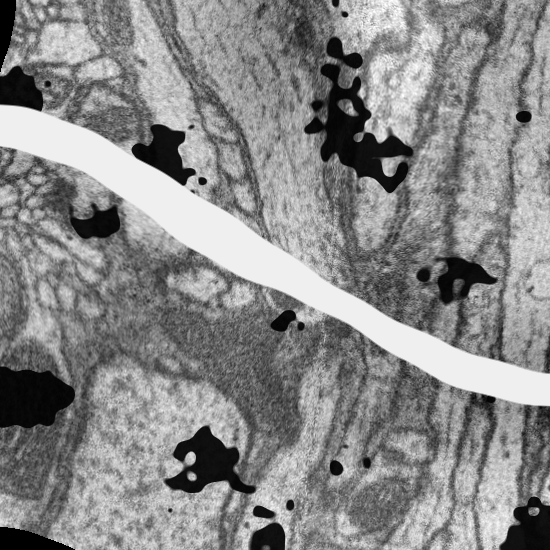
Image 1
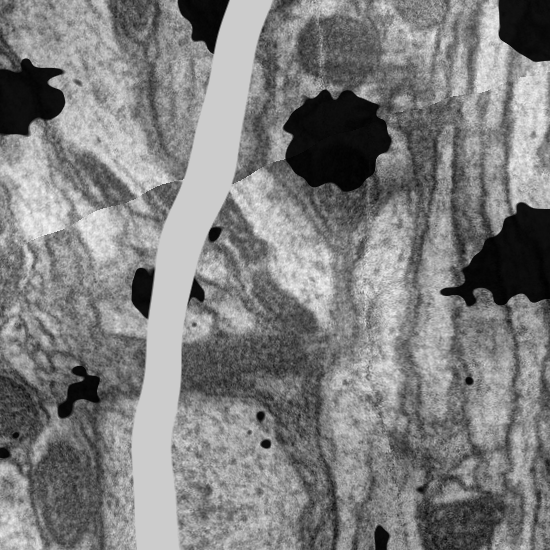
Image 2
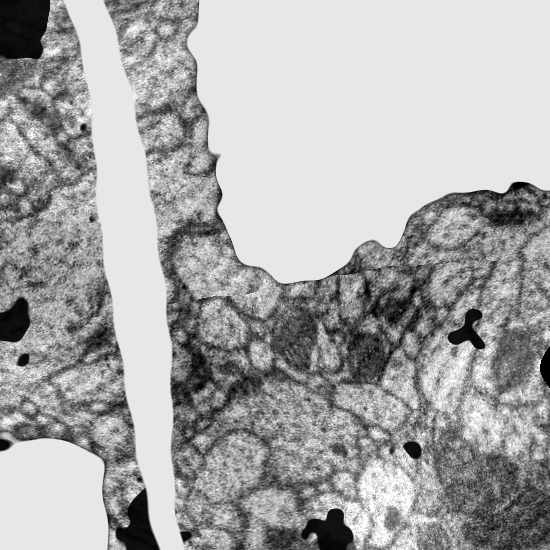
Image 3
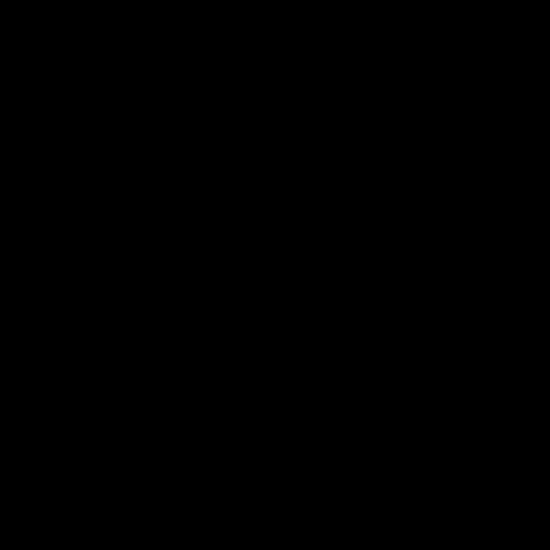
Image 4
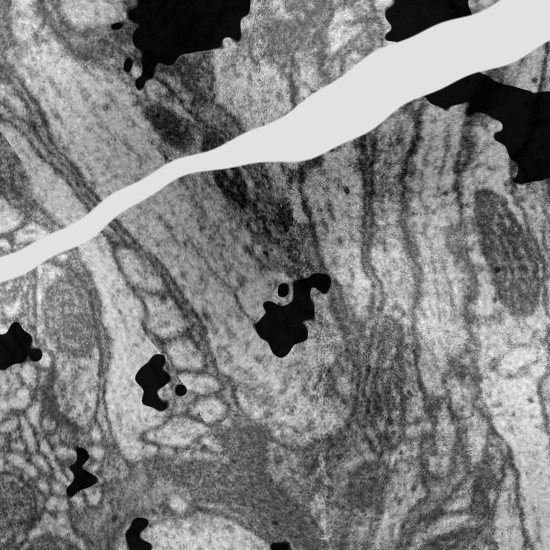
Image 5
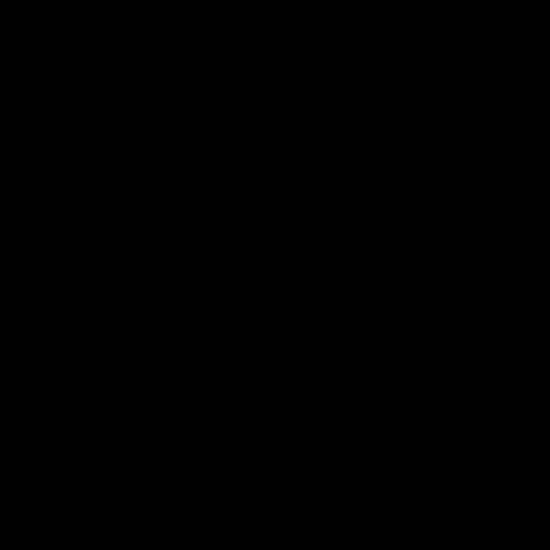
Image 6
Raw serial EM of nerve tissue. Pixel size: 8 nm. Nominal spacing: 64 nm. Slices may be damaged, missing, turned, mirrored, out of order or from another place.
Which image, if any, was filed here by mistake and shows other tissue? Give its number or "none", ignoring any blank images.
3

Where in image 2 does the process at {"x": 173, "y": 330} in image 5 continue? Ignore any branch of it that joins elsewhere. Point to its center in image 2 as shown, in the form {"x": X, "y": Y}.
{"x": 145, "y": 234}

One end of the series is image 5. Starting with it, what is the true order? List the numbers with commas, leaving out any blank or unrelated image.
5, 1, 2

